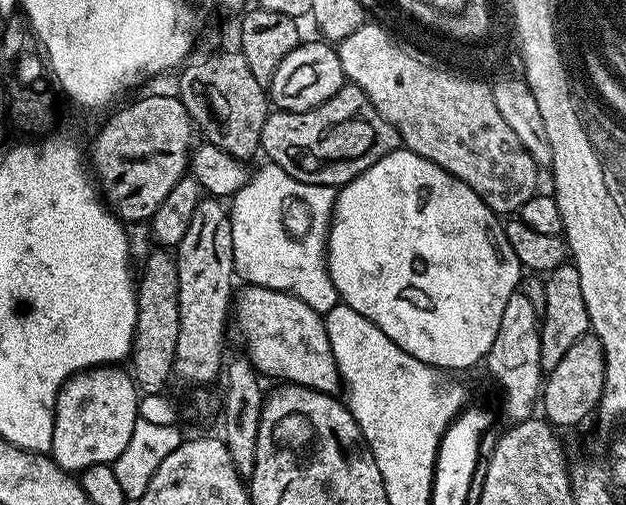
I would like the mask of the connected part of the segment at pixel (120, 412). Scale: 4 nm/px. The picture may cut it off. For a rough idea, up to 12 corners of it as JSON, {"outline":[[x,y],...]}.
{"outline":[[100,365],[62,384],[49,456],[67,473],[113,463],[140,390]]}

